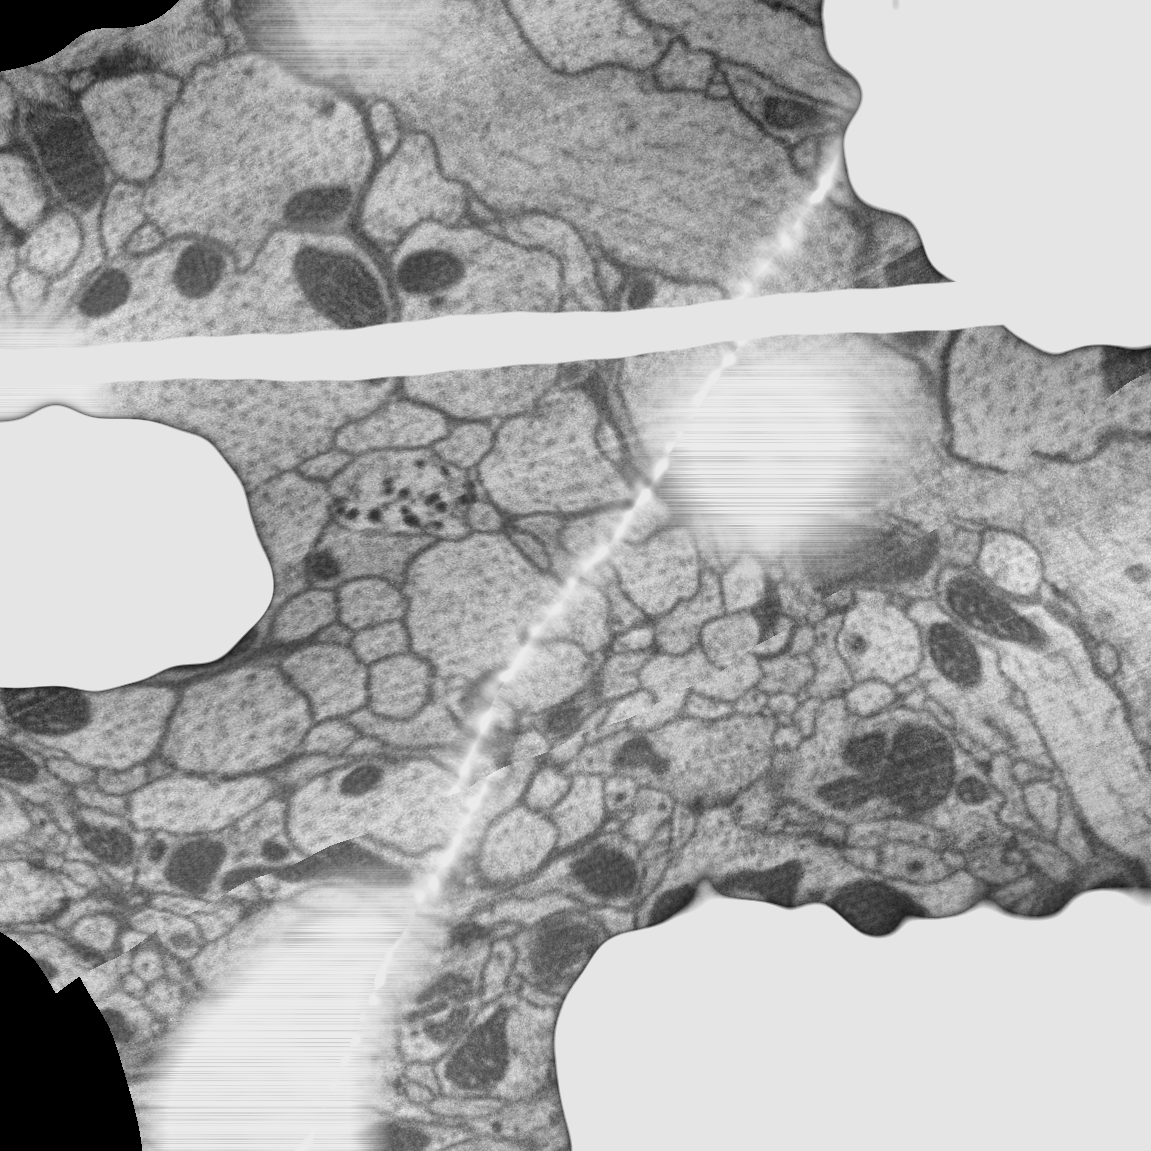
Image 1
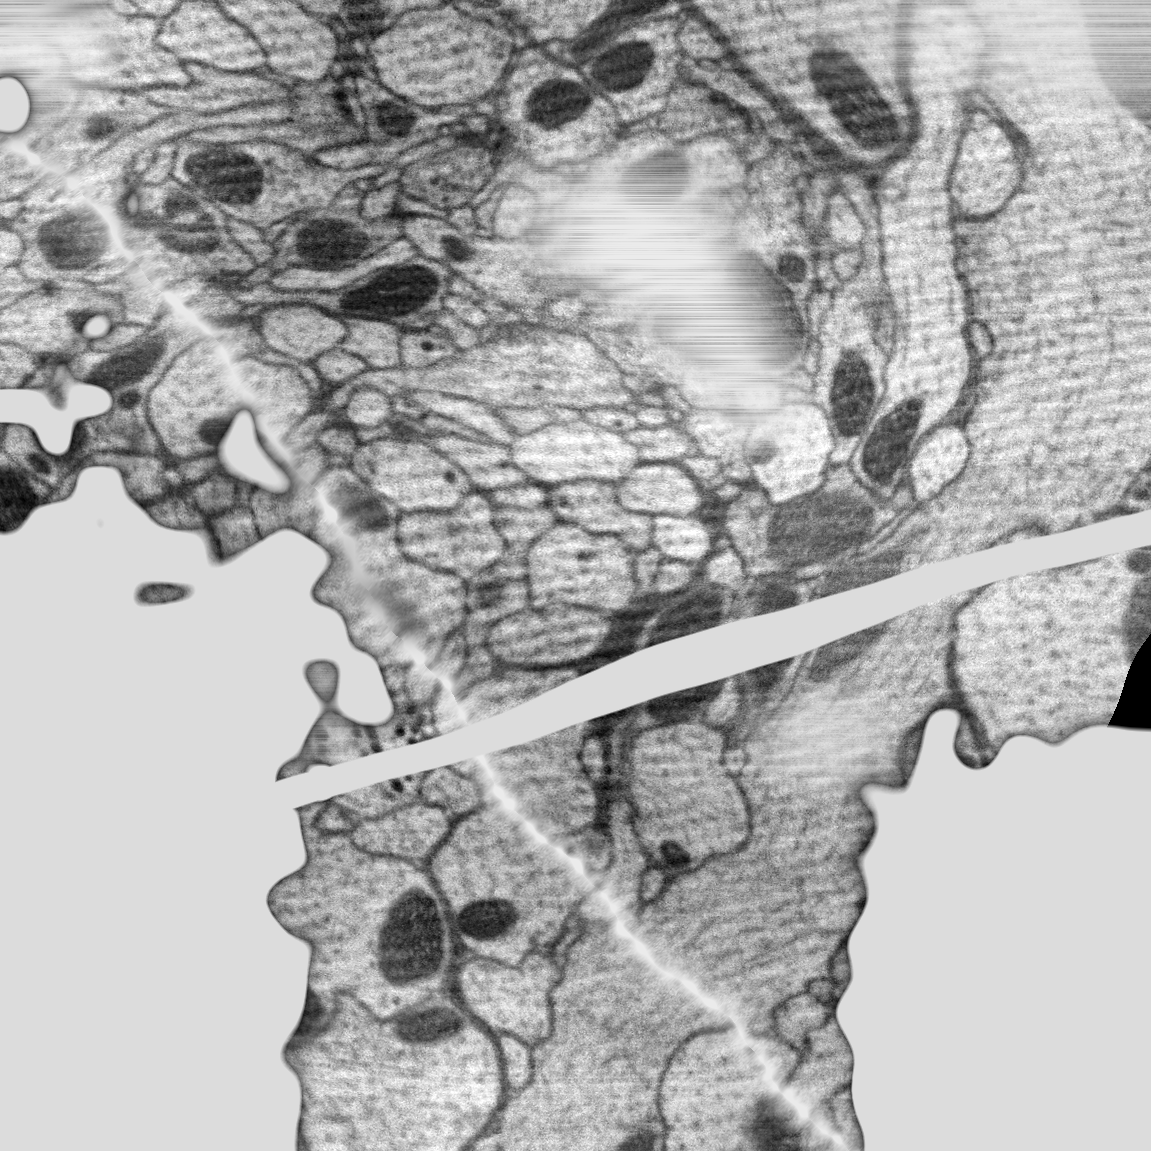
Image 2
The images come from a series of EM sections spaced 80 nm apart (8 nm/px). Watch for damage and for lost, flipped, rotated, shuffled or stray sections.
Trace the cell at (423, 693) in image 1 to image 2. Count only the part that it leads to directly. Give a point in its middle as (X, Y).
(281, 514)

